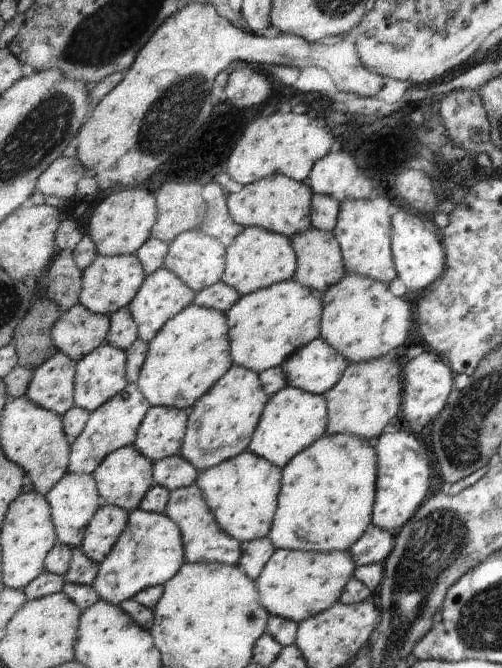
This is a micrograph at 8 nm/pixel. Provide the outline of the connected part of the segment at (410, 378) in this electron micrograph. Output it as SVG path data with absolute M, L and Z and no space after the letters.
M430 350L408 362L403 368L404 398L403 415L405 424L417 423L421 426L431 425L448 407L447 400L453 392L453 372L442 356Z

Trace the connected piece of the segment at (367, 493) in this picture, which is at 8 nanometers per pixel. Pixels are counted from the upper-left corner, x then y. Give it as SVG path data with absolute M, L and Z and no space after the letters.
M327 435L284 468L278 511L270 533L275 549L321 553L348 552L373 523L378 490L378 455L367 440L349 435Z

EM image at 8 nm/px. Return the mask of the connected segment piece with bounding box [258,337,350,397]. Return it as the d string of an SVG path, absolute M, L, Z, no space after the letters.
M318 337L303 349L297 350L281 367L271 368L258 376L263 390L270 397L288 386L298 387L300 390L324 396L338 385L349 366L348 361L333 346L330 346L322 337Z

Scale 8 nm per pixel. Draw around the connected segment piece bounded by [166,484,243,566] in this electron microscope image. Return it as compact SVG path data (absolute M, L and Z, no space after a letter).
M196 484L172 492L166 516L169 516L182 531L186 563L239 565L243 555L242 543L222 530Z

